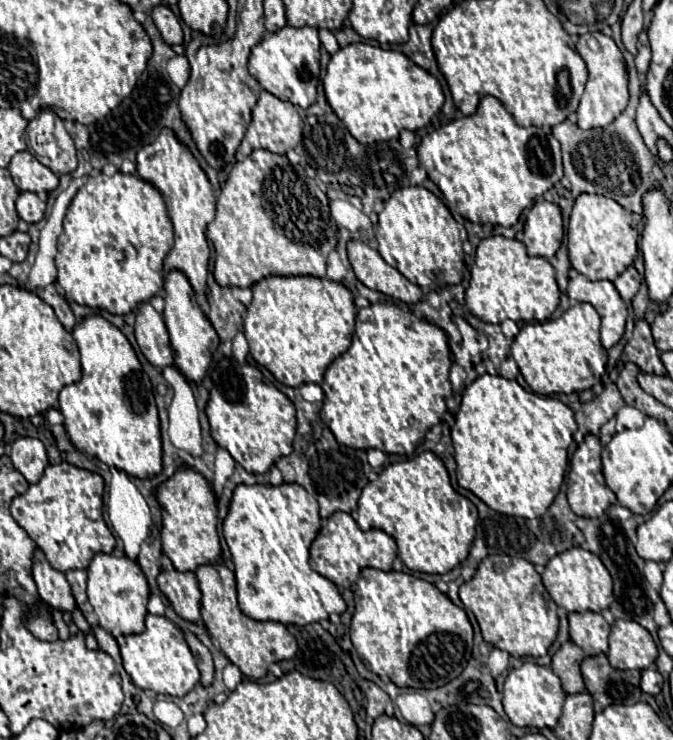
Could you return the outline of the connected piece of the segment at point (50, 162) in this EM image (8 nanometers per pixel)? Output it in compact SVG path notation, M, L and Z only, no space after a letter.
M53 112L53 129L51 129L51 133L55 135L55 141L57 141L57 145L59 145L59 149L61 149L61 153L57 155L57 159L49 159L49 157L45 157L45 155L35 155L35 153L31 151L31 145L29 145L29 131L35 129L35 127L37 127L37 116L29 121L25 131L28 150L38 161L45 161L45 165L47 165L51 171L55 171L57 175L73 173L73 171L77 169L75 145L73 145L73 139L69 137L69 133L67 133L65 129L64 121Z

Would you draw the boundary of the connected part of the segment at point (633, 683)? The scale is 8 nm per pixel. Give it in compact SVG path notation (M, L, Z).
M605 653L585 657L581 663L581 673L587 685L587 691L597 702L594 703L595 713L601 712L607 705L625 703L633 705L641 701L639 671L621 671L613 669L605 657Z

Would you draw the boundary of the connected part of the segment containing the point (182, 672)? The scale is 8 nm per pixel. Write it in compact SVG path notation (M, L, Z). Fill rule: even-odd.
M147 615L145 631L125 637L125 643L121 645L121 657L125 671L139 689L183 697L195 687L195 683L199 683L195 657L191 655L181 629L175 627L167 617Z

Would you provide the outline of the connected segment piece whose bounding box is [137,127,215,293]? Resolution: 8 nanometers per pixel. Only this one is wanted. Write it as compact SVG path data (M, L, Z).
M161 129L159 137L141 147L137 153L137 173L145 181L151 181L165 197L169 217L175 227L175 243L171 251L165 257L165 271L179 269L187 275L189 283L197 293L207 291L207 263L209 263L209 245L205 237L207 223L215 217L215 193L211 187L209 177L201 169L195 155L189 151L187 145L183 145L171 129Z

